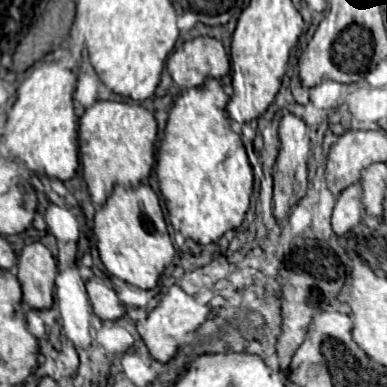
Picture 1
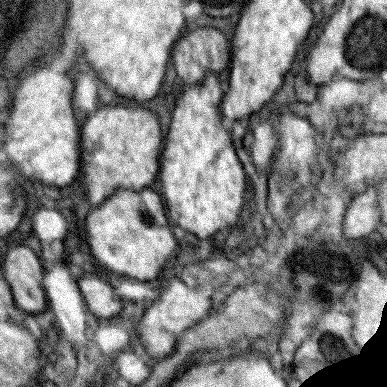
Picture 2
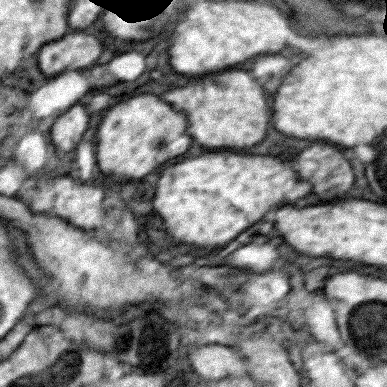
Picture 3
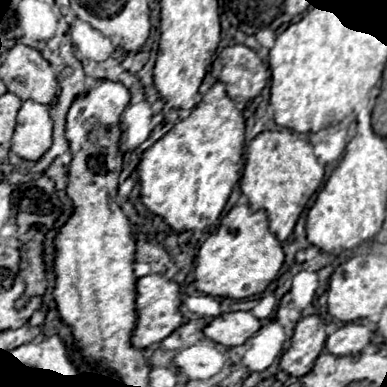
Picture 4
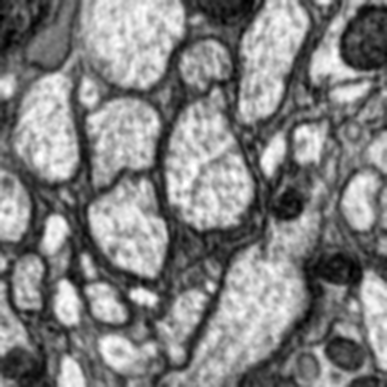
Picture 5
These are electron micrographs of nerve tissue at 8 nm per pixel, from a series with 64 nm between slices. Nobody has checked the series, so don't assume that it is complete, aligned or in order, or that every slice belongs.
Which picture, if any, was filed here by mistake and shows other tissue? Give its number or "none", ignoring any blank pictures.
none

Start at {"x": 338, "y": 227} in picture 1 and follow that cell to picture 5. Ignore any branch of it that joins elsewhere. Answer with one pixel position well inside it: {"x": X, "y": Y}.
{"x": 360, "y": 203}

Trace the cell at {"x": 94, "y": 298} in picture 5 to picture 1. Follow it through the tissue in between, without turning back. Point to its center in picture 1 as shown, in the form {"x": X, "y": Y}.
{"x": 107, "y": 306}

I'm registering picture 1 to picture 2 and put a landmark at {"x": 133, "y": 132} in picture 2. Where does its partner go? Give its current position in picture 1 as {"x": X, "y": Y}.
{"x": 128, "y": 123}

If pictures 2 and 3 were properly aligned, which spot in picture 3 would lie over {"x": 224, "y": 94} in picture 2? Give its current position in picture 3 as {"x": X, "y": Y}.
{"x": 295, "y": 203}

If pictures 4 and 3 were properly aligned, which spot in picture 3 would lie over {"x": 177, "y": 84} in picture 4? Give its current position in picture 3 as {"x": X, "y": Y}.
{"x": 300, "y": 231}

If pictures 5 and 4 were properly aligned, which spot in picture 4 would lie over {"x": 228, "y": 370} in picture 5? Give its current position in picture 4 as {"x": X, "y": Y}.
{"x": 85, "y": 334}

